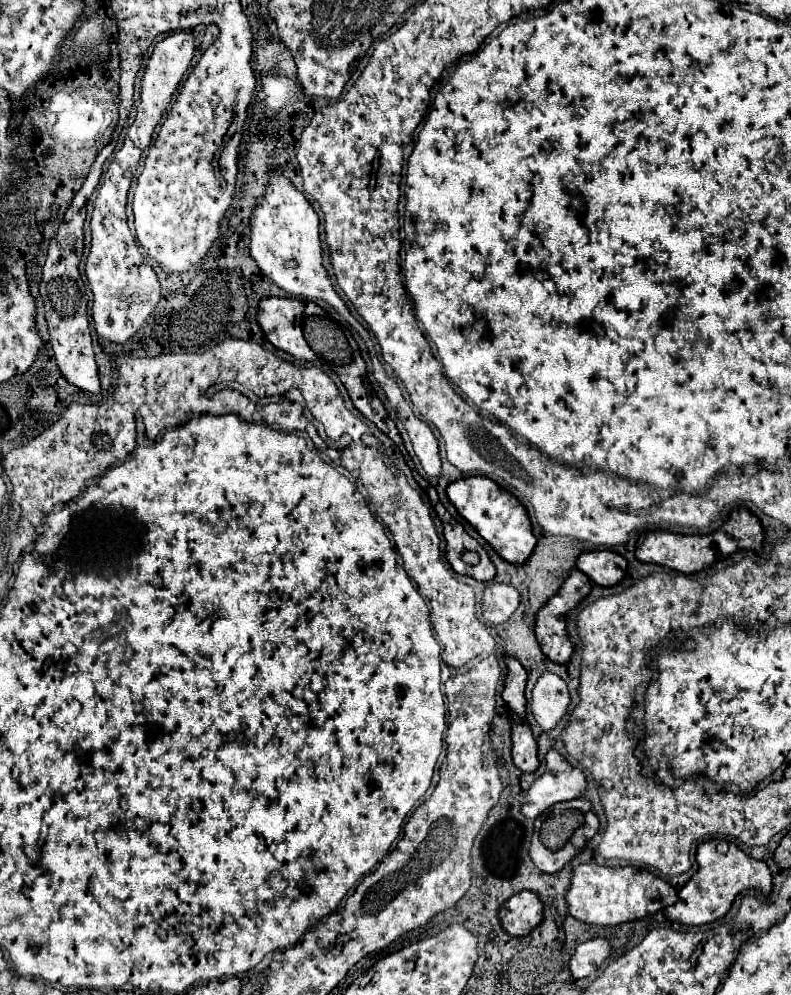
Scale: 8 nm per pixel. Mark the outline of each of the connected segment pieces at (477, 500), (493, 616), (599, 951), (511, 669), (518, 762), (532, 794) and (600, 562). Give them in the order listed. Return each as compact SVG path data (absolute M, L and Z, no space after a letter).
M469 476L469 478L455 480L447 486L447 496L451 504L459 510L459 514L479 532L483 540L487 540L493 546L493 550L501 558L505 558L507 562L523 564L531 556L537 540L531 532L531 522L525 506L513 494L497 486L491 478Z
M487 584L483 592L483 618L491 624L503 624L509 620L509 616L517 610L519 606L519 592L513 586L507 584Z
M595 938L585 944L579 944L571 962L569 962L571 976L573 978L587 978L607 960L609 952L611 952L611 944L605 938Z
M505 656L507 664L507 676L505 676L505 690L503 690L503 700L507 702L507 708L513 716L525 718L525 682L527 682L527 672L523 670L521 662L517 662L511 656Z
M511 734L511 738L513 738L513 748L511 748L513 764L521 772L535 772L539 760L537 760L537 742L533 734Z
M549 750L545 760L547 768L543 776L531 784L521 804L521 814L531 820L557 802L583 796L587 786L585 774L579 768L569 766L569 762L557 750Z
M593 550L581 554L581 558L577 560L577 568L599 586L615 586L625 576L627 560L613 550Z

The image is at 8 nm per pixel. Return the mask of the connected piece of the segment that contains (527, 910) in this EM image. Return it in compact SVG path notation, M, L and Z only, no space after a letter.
M519 892L499 908L499 922L509 936L527 936L543 918L543 904L535 892Z

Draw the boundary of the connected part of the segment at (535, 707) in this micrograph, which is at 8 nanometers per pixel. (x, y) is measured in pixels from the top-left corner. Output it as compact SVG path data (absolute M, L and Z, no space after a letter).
M541 674L533 688L533 702L531 710L537 724L549 732L553 730L559 720L565 716L569 706L569 692L567 684L557 674Z

